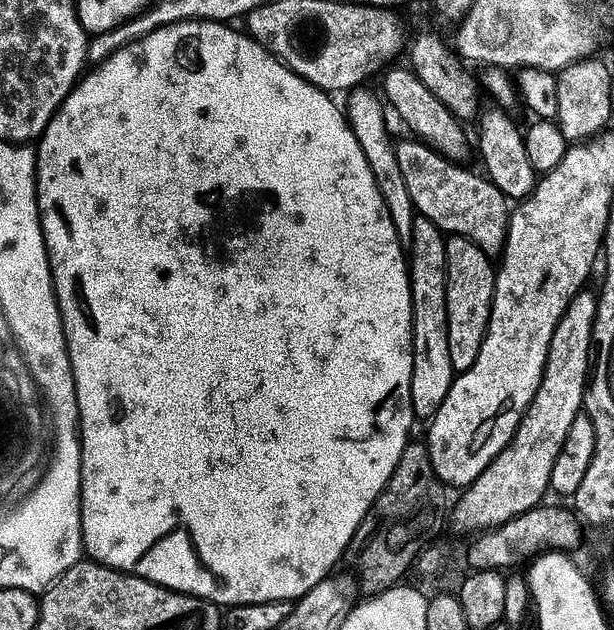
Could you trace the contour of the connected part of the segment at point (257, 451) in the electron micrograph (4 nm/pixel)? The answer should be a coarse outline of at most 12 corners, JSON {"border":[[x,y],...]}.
{"border":[[228,22],[36,144],[92,562],[304,598],[415,416],[334,96]]}

